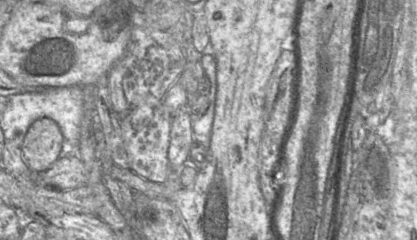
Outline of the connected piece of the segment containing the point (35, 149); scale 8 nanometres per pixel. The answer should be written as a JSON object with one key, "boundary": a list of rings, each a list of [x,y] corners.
{"boundary":[[[41,117],[29,126],[21,144],[22,157],[34,172],[48,169],[63,153],[64,138],[58,124]]]}

